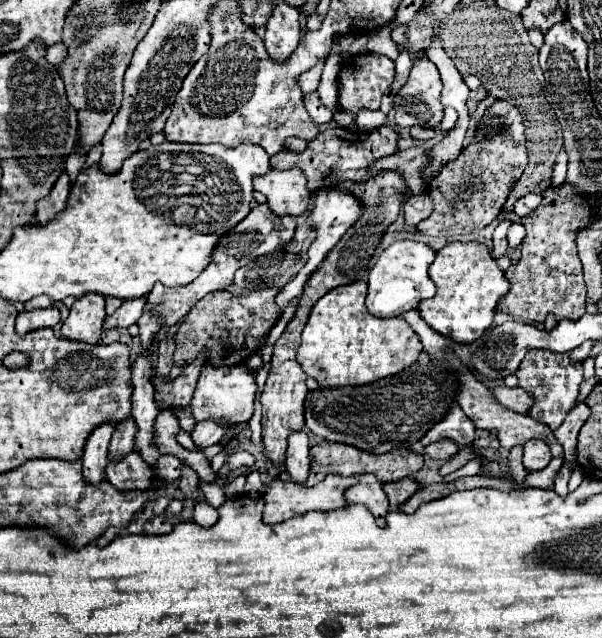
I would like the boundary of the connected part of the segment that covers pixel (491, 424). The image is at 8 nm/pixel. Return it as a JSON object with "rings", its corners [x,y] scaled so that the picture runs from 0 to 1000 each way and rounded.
{"rings":[[[767,577],[767,583],[761,583],[764,586],[764,611],[761,611],[761,633],[764,633],[764,639],[774,646],[774,652],[787,661],[787,668],[791,671],[797,671],[797,674],[821,674],[824,680],[827,680],[827,687],[831,687],[831,699],[834,702],[854,702],[854,699],[860,699],[860,696],[874,696],[877,690],[884,690],[884,687],[897,687],[897,690],[904,690],[910,699],[914,699],[914,705],[917,705],[917,715],[930,715],[934,712],[934,702],[930,702],[930,696],[920,690],[920,680],[917,680],[917,674],[907,668],[907,665],[900,665],[900,661],[894,661],[894,658],[887,658],[887,655],[880,655],[880,652],[867,652],[867,649],[857,649],[857,646],[850,646],[850,643],[844,643],[844,639],[837,639],[821,621],[817,621],[817,614],[801,602],[801,599],[794,599],[787,589],[784,589],[784,583],[781,580],[771,580]]]}

